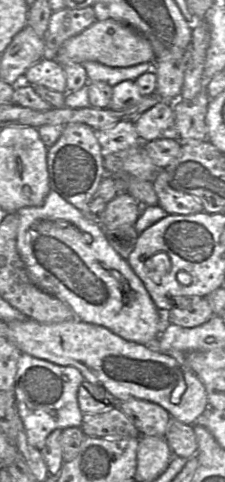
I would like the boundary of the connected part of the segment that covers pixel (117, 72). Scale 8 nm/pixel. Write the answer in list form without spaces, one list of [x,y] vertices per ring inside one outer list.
[[[86,61],[82,65],[89,81],[102,81],[112,87],[124,80],[136,81],[140,75],[154,68],[152,62],[143,62],[128,67],[110,67],[96,61]]]

